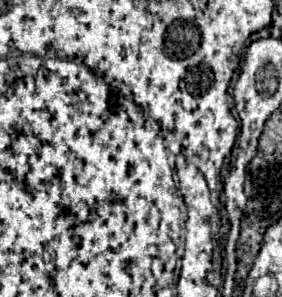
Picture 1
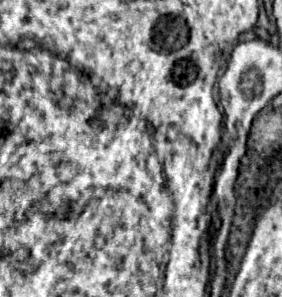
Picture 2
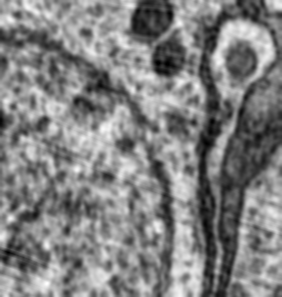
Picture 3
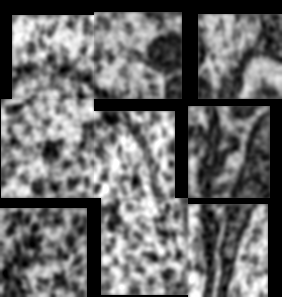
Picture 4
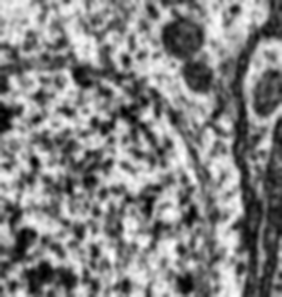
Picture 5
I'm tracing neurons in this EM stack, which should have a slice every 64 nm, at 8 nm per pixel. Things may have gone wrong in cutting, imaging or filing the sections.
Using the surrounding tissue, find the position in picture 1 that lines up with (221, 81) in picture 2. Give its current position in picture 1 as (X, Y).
(236, 86)

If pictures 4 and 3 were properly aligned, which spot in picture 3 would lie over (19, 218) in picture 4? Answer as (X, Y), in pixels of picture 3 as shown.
(25, 193)

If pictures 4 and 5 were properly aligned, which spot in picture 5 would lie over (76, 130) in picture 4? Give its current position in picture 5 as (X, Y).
(87, 130)

